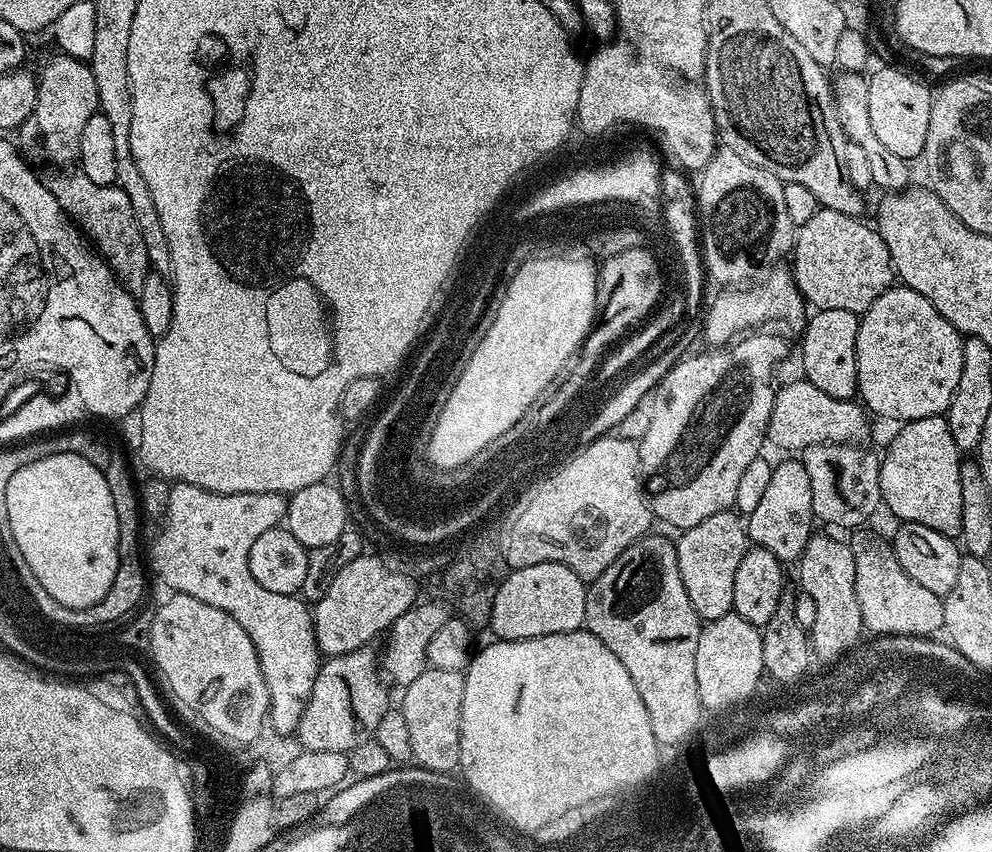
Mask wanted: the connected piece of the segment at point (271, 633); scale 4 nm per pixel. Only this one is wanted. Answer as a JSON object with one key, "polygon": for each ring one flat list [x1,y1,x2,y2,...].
{"polygon":[[173,483,168,489,168,505,162,517,164,525,152,544,152,568,160,575,161,582,172,588,168,590,181,596,193,596,198,598,198,602,218,606,218,610,226,610,226,614,230,614,234,622,238,622,238,626,250,634,250,642,254,642,254,650,258,654,270,694,270,727,275,732,292,734,300,725,322,663,322,653,316,641,314,612,299,595,274,594,274,590,266,590,266,586,254,582,254,574,250,574,250,546,254,546,254,542,258,542,258,537,266,534,266,530,277,527,285,519,287,511,287,499,278,492,222,494,202,486]]}

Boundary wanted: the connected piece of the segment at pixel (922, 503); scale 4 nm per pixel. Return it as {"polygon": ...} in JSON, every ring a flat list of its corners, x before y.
{"polygon":[[931,416,930,418,918,418,917,420,907,421,903,425,904,428,892,441,888,444,888,453,883,453,880,461,880,498,883,507,889,508,894,515,897,516,897,521,906,524,921,524,922,526,930,526,930,530,938,530,938,534,950,536,953,538,959,537,960,527,962,526,962,478,960,477,960,462,962,453,957,448,954,438,950,434,950,426,944,416]]}

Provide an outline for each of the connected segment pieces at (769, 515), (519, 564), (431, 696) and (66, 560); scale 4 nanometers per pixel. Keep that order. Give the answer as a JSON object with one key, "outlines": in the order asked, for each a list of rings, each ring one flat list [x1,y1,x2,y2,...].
{"outlines":[[[784,458,781,464,777,463,773,467,770,474,770,483,765,490,762,502,758,502,758,506,754,511,746,517,746,531,749,541,755,547,764,548,770,554,774,554,774,558,778,558,782,562,799,561,802,550,806,550,806,542,814,535,814,494,810,494,810,474,806,474,806,466,799,459]],[[615,434,601,436,600,439,596,439,592,444,586,445,582,450,571,455,565,461,562,470,555,472,551,479,536,484,536,488,532,488,532,491,528,492,528,496,524,496,524,500,520,500,520,504,515,504,515,510,516,512,503,517,504,529,501,530,500,534,498,533,499,545,504,552,509,569,538,566,539,564,561,564,570,570,574,570,574,574,578,574,580,579,585,582,597,580,606,570,606,566,610,566,610,562,614,562,614,558,618,558,618,554,622,554,622,550,626,550,643,536,649,535,651,528,648,527,654,524,652,509,648,507,648,498,640,475,640,449,637,441,623,440,621,436]],[[425,667,424,672,418,674,414,682,407,684,403,692,404,701,398,704,398,711,406,718,406,726,410,729,412,760,426,771,455,773,460,766,460,719,464,697,464,672]],[[59,452,50,454,46,458,38,458,18,470,12,480,12,488,6,490,6,510,12,515,13,533,20,540,20,548,23,555,27,557,27,571,31,579,38,585,39,591,43,593,49,601,57,600,63,606,73,609,89,608,98,602,102,602,106,590,111,586,111,582,118,572,120,562,120,542,117,511,114,510,114,494,110,494,110,484,108,477,99,463,91,464,88,456,79,456,73,452]]]}

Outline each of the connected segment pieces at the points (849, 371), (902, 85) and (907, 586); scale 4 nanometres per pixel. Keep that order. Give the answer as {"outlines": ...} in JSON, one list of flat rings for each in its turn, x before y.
{"outlines":[[[850,310,813,311,802,329,804,341,800,344,800,360,804,363,803,379,830,394,830,398,853,399,857,395,856,339,859,329,860,316]],[[880,66,877,69,873,76,867,77,868,89,870,90,870,122,874,125,874,134,878,134,882,146,886,146,886,150,898,154,898,158,909,162,915,161,915,156,917,159,924,155,926,130,930,130,930,106,934,95,933,89,925,81,897,68]],[[864,536,851,541,854,554,854,574,858,610,862,610,865,629,882,636,923,636,935,637,944,627,944,601,938,594,918,586,902,566,898,566,891,547,876,536]]]}

